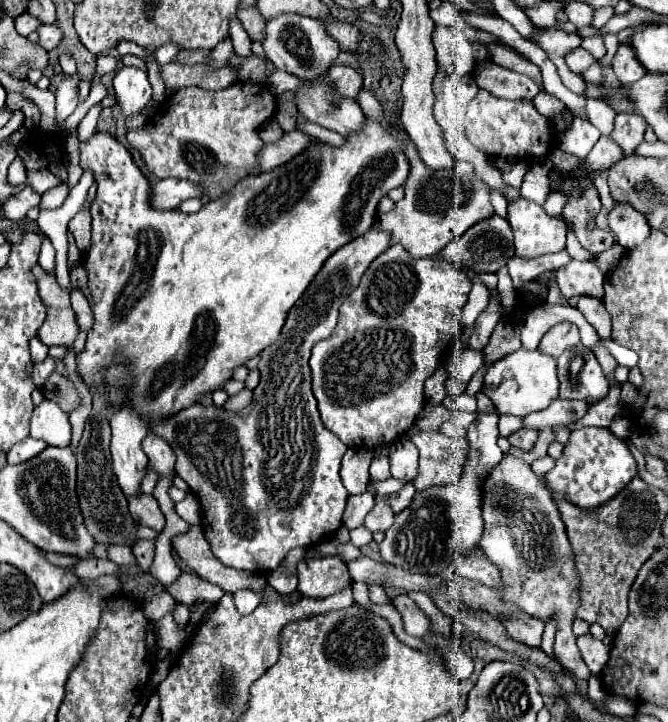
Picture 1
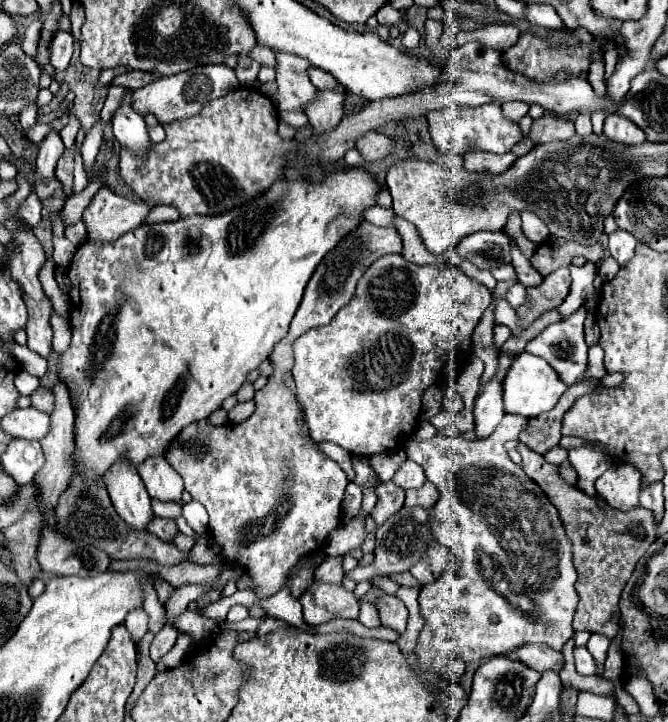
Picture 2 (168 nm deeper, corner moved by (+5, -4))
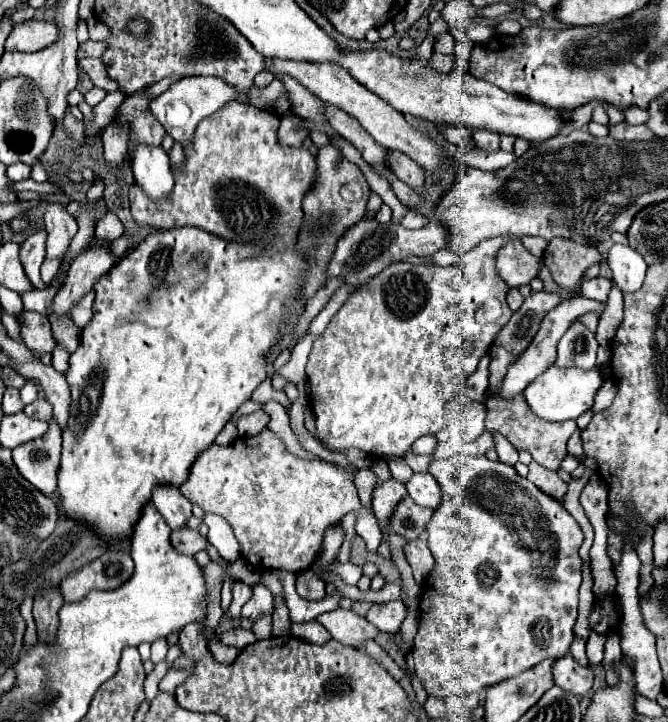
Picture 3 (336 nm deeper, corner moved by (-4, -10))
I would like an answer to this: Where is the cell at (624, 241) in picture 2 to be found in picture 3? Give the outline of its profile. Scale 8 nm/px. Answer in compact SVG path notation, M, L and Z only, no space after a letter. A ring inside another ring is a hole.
M614 244L608 252L608 266L612 270L612 282L622 292L636 292L642 286L646 264L636 250L624 244Z

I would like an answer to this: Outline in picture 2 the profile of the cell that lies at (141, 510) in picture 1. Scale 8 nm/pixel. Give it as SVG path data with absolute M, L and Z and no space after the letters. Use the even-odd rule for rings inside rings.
M153 516L151 524L147 524L147 532L155 534L159 540L167 542L173 534L177 534L177 526L175 526L175 522L171 518L157 518L157 516Z

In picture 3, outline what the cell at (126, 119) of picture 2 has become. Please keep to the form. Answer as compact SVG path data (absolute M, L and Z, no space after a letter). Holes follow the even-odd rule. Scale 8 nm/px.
M138 146L132 152L132 170L136 184L152 202L168 198L168 194L172 192L174 174L168 154L162 148Z

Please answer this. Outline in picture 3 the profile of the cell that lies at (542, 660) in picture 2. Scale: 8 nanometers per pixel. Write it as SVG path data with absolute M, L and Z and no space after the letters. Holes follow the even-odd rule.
M570 654L554 662L552 674L554 674L554 682L560 688L576 696L588 694L592 688L592 670L588 666L578 666L578 662Z

